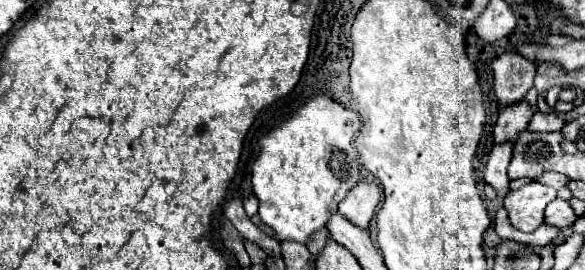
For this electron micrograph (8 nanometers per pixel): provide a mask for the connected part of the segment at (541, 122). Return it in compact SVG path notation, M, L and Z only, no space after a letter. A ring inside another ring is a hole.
M535 112L535 116L529 120L527 128L531 132L557 132L561 130L565 124L565 120L557 114L543 114L543 112Z

